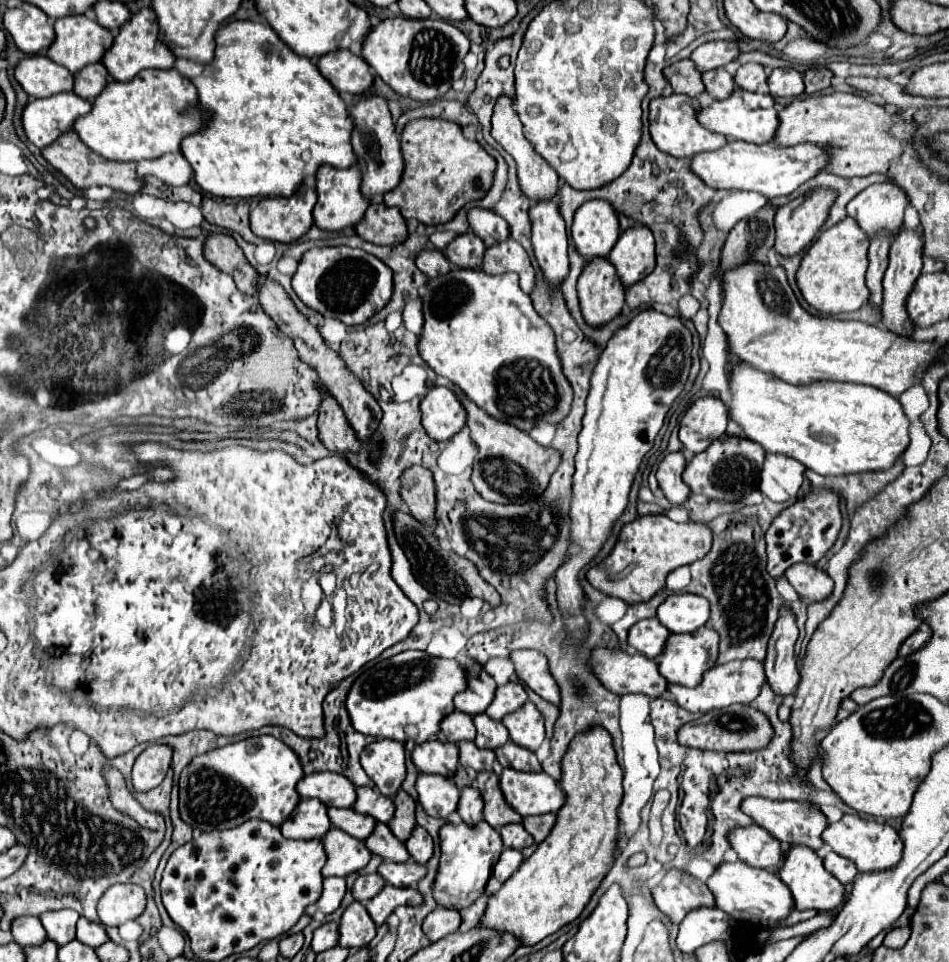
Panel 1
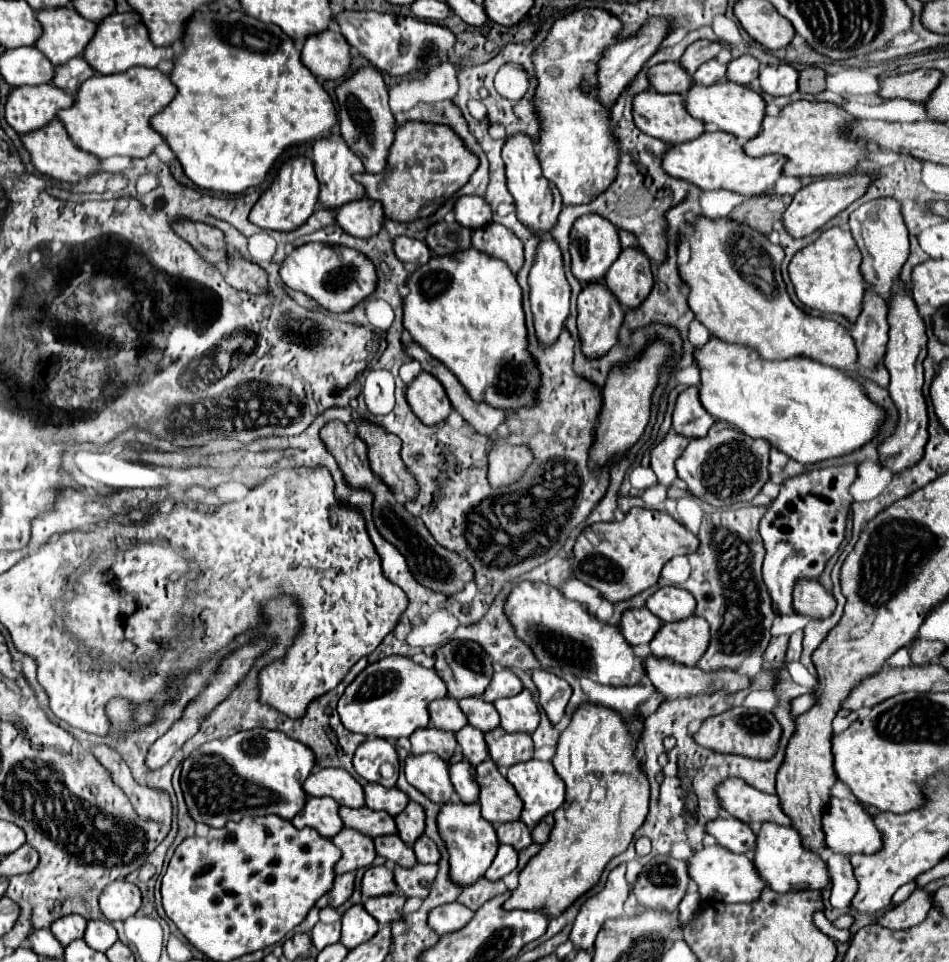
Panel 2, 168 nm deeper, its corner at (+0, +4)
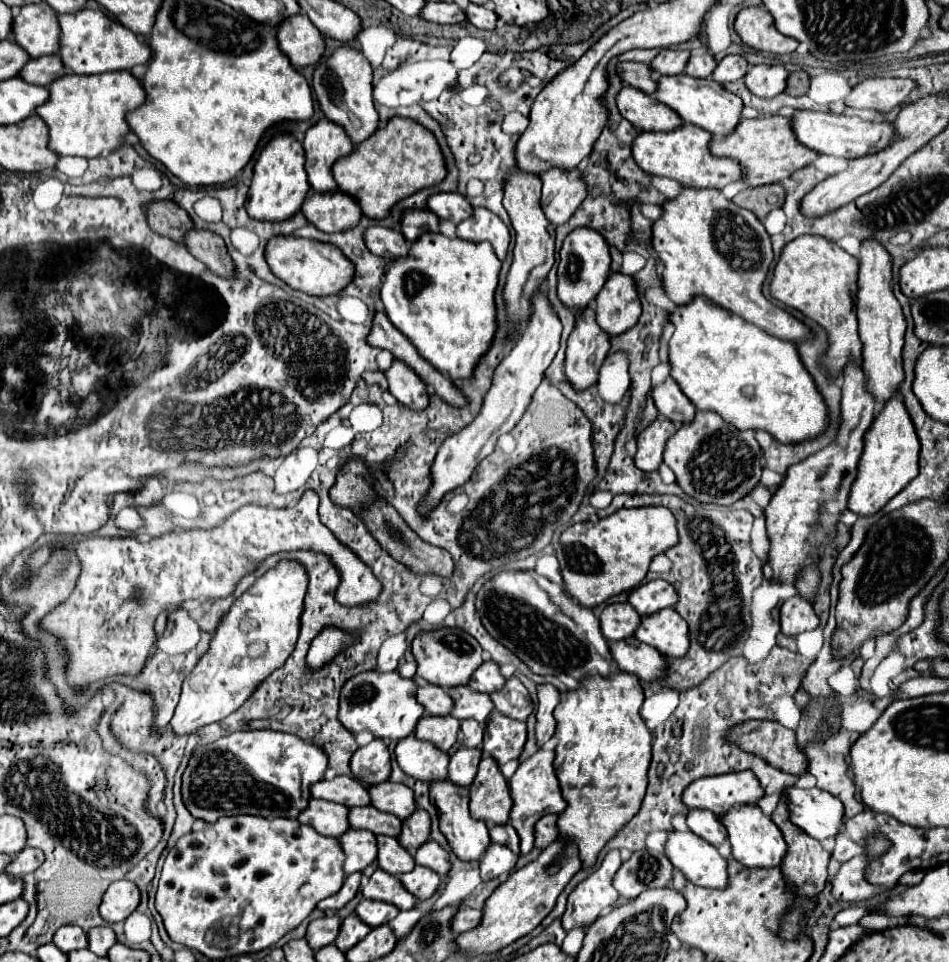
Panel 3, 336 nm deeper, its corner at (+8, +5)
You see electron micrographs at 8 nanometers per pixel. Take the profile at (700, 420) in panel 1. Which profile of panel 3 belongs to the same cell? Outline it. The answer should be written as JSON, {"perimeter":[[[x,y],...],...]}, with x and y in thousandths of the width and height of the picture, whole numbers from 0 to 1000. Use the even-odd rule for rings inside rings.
{"perimeter":[[[706,392],[700,398],[687,402],[687,415],[693,423],[693,429],[706,436],[710,442],[725,440],[733,429],[733,423],[727,419],[727,415],[723,415],[714,398]]]}

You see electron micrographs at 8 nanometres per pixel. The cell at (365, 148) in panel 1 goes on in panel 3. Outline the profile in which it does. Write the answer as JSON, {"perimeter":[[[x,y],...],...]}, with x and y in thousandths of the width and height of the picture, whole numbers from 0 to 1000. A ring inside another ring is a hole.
{"perimeter":[[[360,47],[352,51],[348,59],[339,59],[337,65],[331,68],[329,90],[339,117],[360,130],[371,142],[371,149],[381,149],[398,134],[398,117],[392,103],[392,70],[377,51]]]}

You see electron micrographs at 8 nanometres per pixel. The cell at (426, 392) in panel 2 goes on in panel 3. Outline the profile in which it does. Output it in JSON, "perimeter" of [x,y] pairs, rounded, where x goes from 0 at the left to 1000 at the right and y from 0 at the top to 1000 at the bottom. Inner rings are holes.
{"perimeter":[[[415,373],[413,379],[405,386],[405,392],[409,396],[409,406],[430,425],[445,427],[451,421],[453,413],[445,394],[424,375]]]}

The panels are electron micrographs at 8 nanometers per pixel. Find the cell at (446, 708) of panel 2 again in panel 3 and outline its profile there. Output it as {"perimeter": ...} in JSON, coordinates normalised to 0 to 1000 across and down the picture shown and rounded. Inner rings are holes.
{"perimeter":[[[455,710],[440,714],[438,727],[443,733],[447,733],[451,743],[472,743],[476,739],[476,727],[472,718],[466,714],[457,714]]]}

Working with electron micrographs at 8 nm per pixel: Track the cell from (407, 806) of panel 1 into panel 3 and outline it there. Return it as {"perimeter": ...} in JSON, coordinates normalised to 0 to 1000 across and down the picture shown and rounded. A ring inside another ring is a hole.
{"perimeter":[[[440,841],[436,843],[436,847],[432,847],[432,851],[426,853],[419,874],[428,885],[438,887],[438,883],[447,878],[451,872],[453,872],[453,847],[447,841]]]}

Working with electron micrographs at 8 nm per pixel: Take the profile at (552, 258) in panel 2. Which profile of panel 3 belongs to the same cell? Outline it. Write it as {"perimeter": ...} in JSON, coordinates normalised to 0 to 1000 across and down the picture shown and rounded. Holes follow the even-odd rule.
{"perimeter":[[[569,302],[567,309],[563,311],[563,327],[556,334],[550,350],[546,352],[542,363],[527,375],[527,379],[521,386],[518,402],[510,413],[506,429],[502,431],[502,436],[495,442],[491,442],[483,450],[474,452],[464,463],[464,467],[459,471],[459,477],[455,481],[453,510],[447,515],[447,519],[440,525],[443,535],[451,537],[455,533],[455,527],[464,525],[464,521],[468,519],[470,512],[474,512],[481,506],[493,502],[499,488],[502,488],[502,483],[508,477],[512,477],[516,471],[521,471],[525,454],[531,452],[531,450],[537,450],[542,446],[542,442],[548,438],[554,423],[558,421],[561,411],[567,404],[567,398],[573,394],[573,386],[577,384],[577,379],[582,377],[582,373],[584,373],[584,369],[588,365],[590,346],[592,346],[592,338],[590,338],[586,325],[582,323],[582,319],[580,319],[580,315],[575,311],[575,305]]]}

